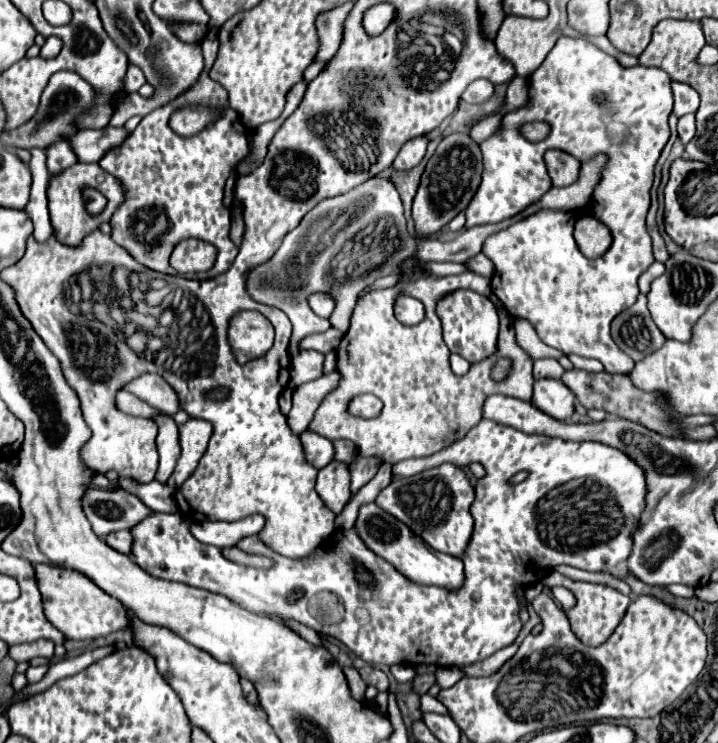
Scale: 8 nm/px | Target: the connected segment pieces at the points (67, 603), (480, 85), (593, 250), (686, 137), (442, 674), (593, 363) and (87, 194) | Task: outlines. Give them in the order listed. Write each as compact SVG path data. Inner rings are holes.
M36 564L36 582L42 592L42 604L46 618L66 636L72 640L92 640L100 636L108 636L116 630L128 626L126 608L106 592L102 592L88 576L76 570L50 566L50 564Z
M474 80L466 90L464 90L464 100L470 104L482 104L492 96L492 82L488 80Z
M584 212L580 220L576 220L574 238L580 252L586 258L602 256L610 248L610 242L612 242L612 234L608 232L608 226L600 224L594 216L588 216L588 212Z
M686 114L682 118L678 118L678 134L680 134L680 140L682 144L688 144L692 138L694 138L694 114Z
M438 668L436 670L436 682L442 688L450 688L452 684L456 684L460 678L464 678L464 672L460 668Z
M570 356L570 362L580 368L580 370L586 370L586 372L600 372L602 366L598 360L590 360L590 358L580 358L580 356Z
M84 188L82 196L84 196L84 204L88 208L88 214L100 214L102 212L106 200L104 200L104 196L100 192L96 192L94 188Z

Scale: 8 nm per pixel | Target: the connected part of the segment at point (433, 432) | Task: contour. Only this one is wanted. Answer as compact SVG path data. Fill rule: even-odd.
M472 272L458 274L458 276L444 276L444 278L420 276L420 278L396 284L392 288L374 290L362 296L352 313L349 329L337 348L336 372L340 374L338 388L332 390L322 400L322 404L318 406L308 430L316 432L316 434L320 434L320 436L324 436L328 440L350 440L350 442L354 442L358 446L360 456L376 456L376 458L380 458L386 464L396 464L396 462L408 460L408 458L432 456L432 454L448 448L456 440L464 438L466 432L482 420L484 400L488 396L492 396L492 394L504 394L504 396L512 396L512 398L520 398L520 400L530 402L532 400L532 384L534 384L532 358L518 346L511 317L500 304L500 300L493 294L489 297L496 304L500 319L496 353L481 362L471 364L468 373L464 376L454 376L452 374L450 364L448 364L450 351L446 348L444 340L442 340L442 326L440 326L438 316L436 316L436 302L440 298L444 298L446 294L458 290L458 288L472 288L478 294L486 294L486 290L490 292L490 280L480 276L480 274L472 274ZM400 294L410 294L412 298L420 298L424 302L426 318L424 318L424 322L418 324L418 328L400 326L400 322L396 320L396 316L394 316L394 302L396 302L396 298ZM500 358L510 359L512 368L510 376L504 382L498 384L498 382L492 380L491 371ZM360 394L374 394L374 396L378 396L382 400L384 408L382 408L380 416L370 418L370 420L368 418L356 420L348 412L350 400L354 396L360 396Z

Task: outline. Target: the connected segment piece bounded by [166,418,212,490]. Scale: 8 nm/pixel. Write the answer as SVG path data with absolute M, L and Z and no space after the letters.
M190 418L186 424L180 426L182 456L180 456L170 480L166 482L172 490L176 490L178 484L182 484L182 480L186 480L196 470L200 458L204 456L204 452L208 448L210 436L212 436L212 424L206 420Z

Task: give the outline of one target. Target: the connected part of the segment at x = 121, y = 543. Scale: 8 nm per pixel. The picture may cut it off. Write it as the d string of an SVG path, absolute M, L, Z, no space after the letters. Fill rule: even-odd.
M120 530L120 532L112 532L106 536L106 544L110 548L114 548L120 554L130 554L132 550L132 534L128 530Z

